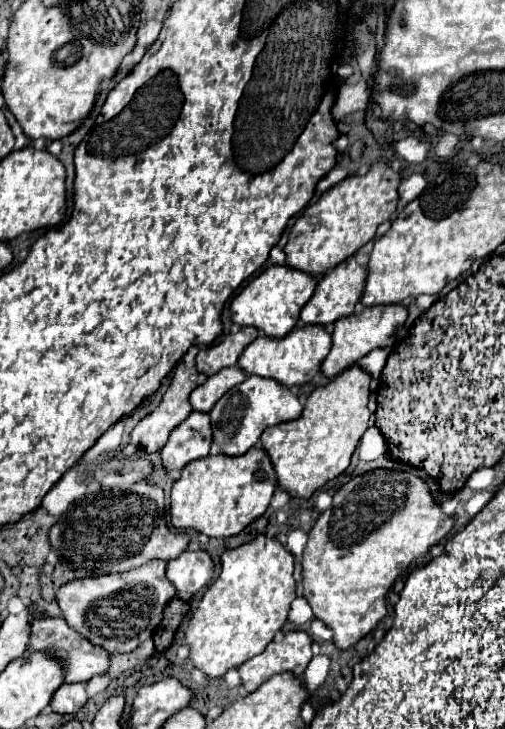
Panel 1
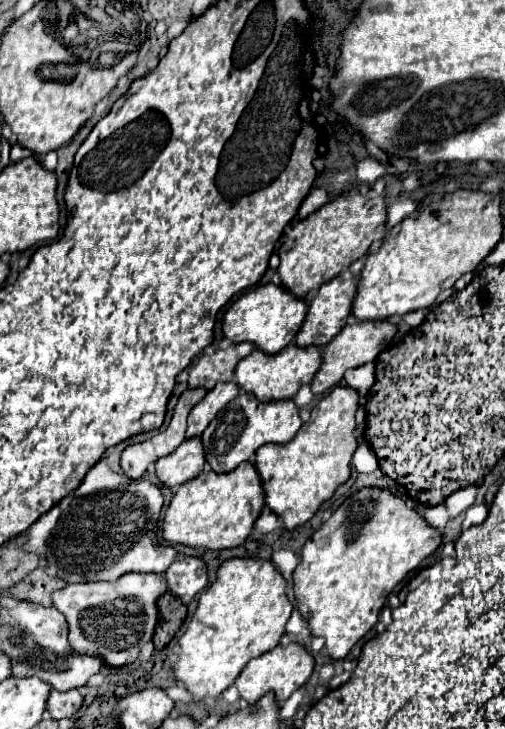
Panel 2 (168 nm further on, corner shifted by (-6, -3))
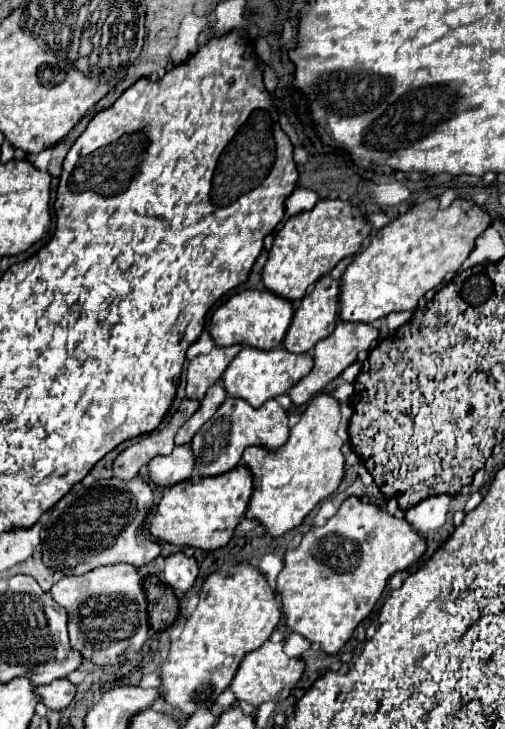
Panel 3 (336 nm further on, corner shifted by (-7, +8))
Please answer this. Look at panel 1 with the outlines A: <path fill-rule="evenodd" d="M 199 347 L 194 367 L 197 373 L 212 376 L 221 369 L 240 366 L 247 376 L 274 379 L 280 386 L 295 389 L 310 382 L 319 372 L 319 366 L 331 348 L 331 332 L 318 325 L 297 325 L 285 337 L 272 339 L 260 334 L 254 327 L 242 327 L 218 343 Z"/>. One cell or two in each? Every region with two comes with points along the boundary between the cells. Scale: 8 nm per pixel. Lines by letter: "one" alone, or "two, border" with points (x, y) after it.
A: two, border (261, 334), (254, 338), (239, 355), (236, 362), (237, 365)

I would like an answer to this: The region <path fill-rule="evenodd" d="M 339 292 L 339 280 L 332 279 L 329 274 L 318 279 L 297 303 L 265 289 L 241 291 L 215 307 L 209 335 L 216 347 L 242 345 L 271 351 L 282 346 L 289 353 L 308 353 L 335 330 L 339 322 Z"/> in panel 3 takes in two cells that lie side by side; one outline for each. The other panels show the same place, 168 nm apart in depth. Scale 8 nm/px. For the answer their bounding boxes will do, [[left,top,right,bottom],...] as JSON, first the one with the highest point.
[[282,274,339,354],[209,290,295,351]]

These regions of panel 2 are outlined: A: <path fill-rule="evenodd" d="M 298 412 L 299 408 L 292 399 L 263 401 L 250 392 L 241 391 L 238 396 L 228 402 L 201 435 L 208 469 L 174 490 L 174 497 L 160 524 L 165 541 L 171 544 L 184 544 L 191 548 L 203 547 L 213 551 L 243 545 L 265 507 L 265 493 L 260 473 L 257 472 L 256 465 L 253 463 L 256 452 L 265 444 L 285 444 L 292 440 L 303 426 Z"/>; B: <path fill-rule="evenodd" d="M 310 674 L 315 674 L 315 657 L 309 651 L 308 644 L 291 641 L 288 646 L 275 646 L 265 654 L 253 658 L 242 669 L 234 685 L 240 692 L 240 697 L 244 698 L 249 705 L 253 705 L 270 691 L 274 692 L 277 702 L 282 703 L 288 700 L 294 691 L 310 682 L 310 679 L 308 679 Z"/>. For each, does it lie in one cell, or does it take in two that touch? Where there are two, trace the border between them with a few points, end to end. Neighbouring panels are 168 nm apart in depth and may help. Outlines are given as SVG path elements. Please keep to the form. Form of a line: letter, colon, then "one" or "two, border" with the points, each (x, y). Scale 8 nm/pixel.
A: two, border (252, 462), (243, 461), (230, 471), (218, 472), (210, 468), (208, 469)
B: one

